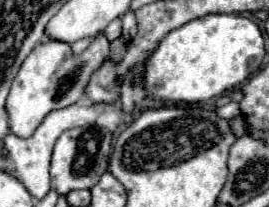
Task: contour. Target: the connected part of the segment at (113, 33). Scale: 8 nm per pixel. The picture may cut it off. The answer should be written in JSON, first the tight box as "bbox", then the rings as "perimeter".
{"bbox":[104,18,122,43],"perimeter":[[[120,18],[113,20],[104,31],[105,37],[112,43],[122,35],[122,22]]]}

